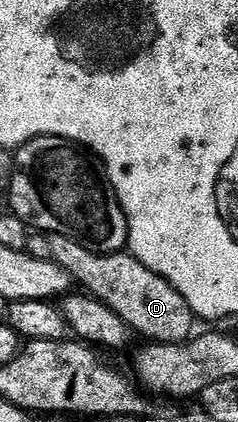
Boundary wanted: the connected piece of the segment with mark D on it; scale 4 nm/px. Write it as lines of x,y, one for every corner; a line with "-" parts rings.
52,235
48,239
49,251
48,257
59,263
62,268
69,273
70,279
74,283
77,282
84,293
98,298
103,304
107,304
107,308
111,308
120,316
128,326
133,329
134,335
141,334
153,344
162,346
176,346
178,342
188,342
194,337
193,322
195,323
195,315
193,309
187,304
187,300
177,291
167,280
163,280
163,276
159,276
155,272
151,272
138,258
133,257
128,252
118,252
116,254
97,254
94,250
83,248
83,244
79,244
75,240
71,240
67,236

